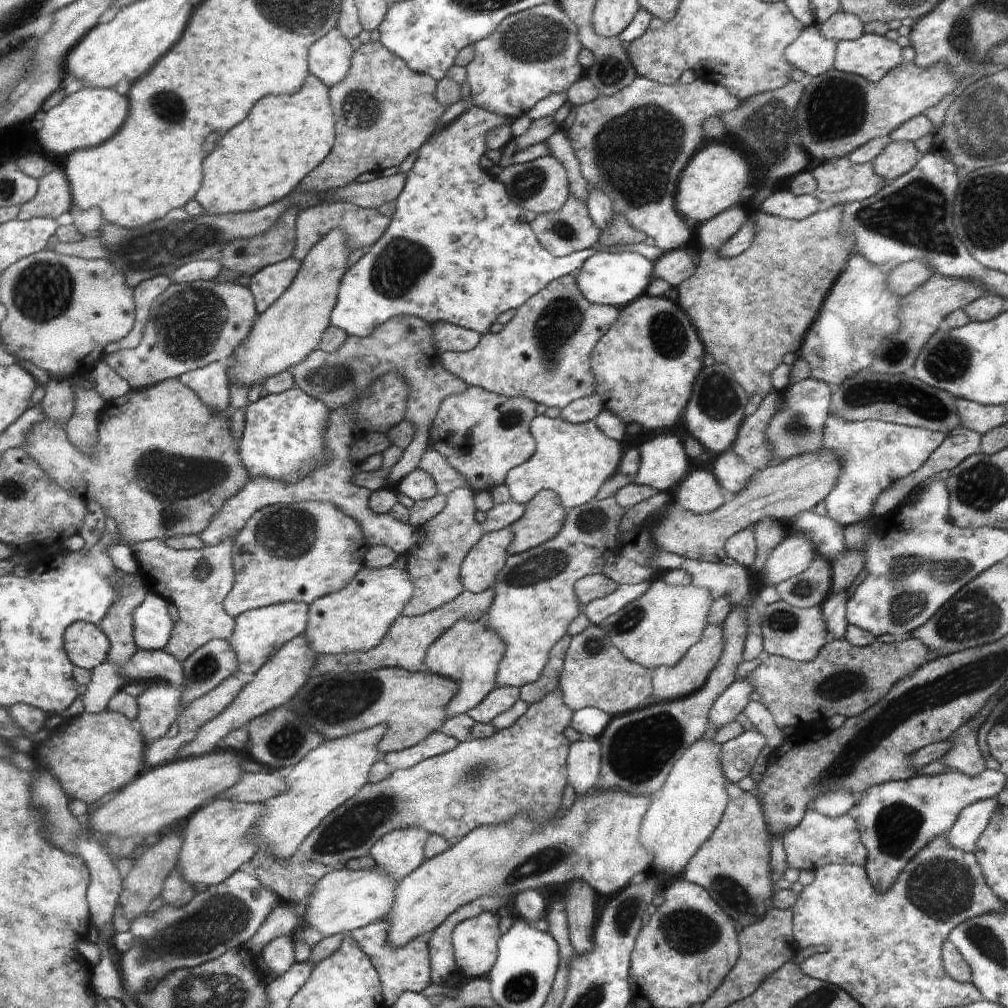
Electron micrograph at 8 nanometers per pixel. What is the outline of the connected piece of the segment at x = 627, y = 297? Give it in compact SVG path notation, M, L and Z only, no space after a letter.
M598 251L575 274L581 293L590 302L621 308L644 294L652 274L652 261L635 251Z

